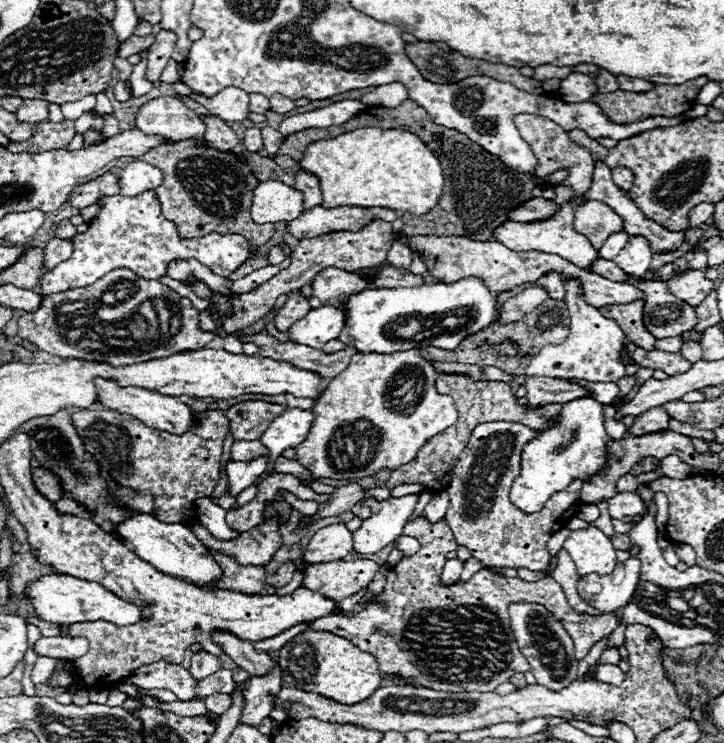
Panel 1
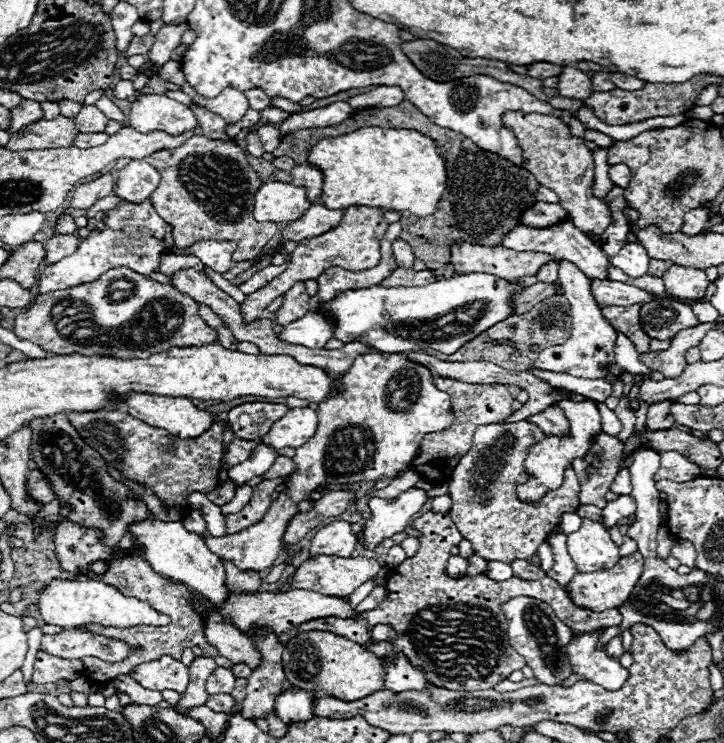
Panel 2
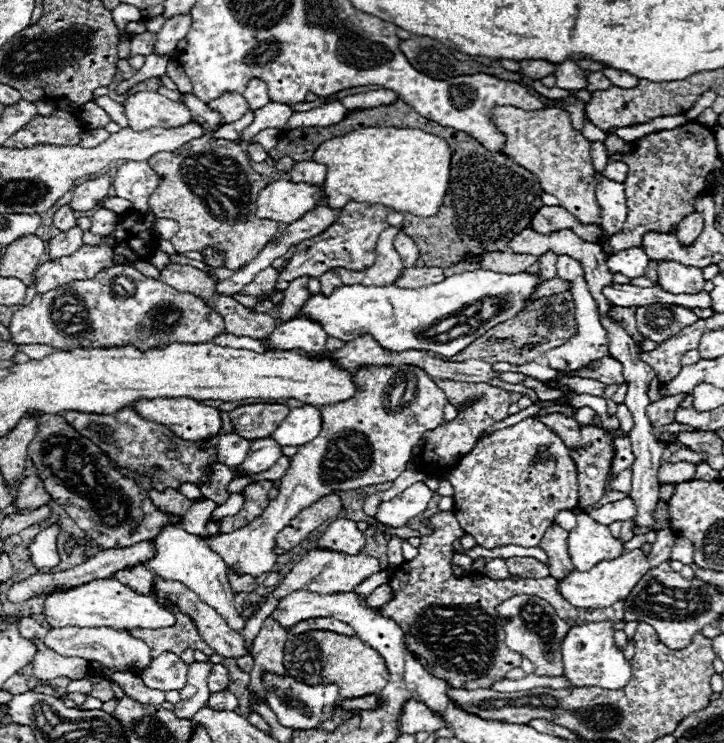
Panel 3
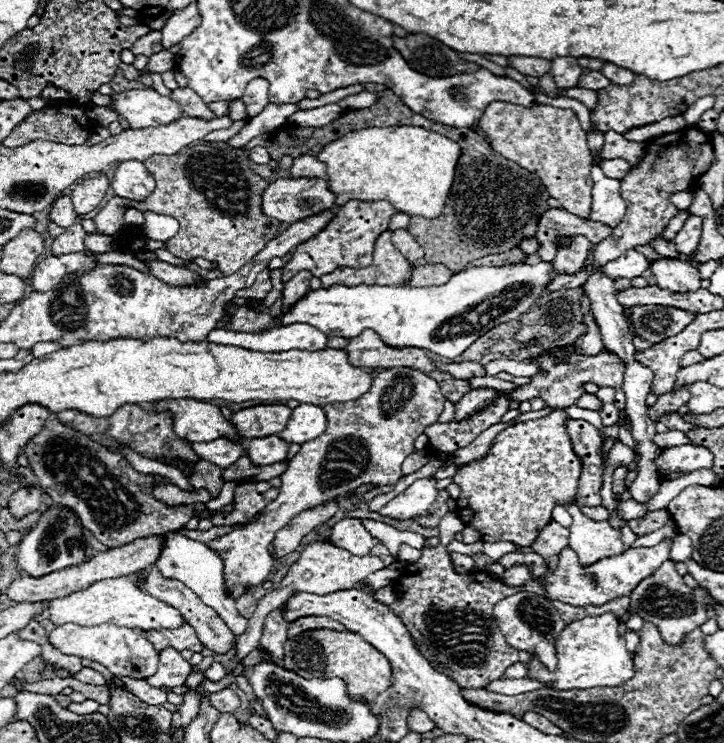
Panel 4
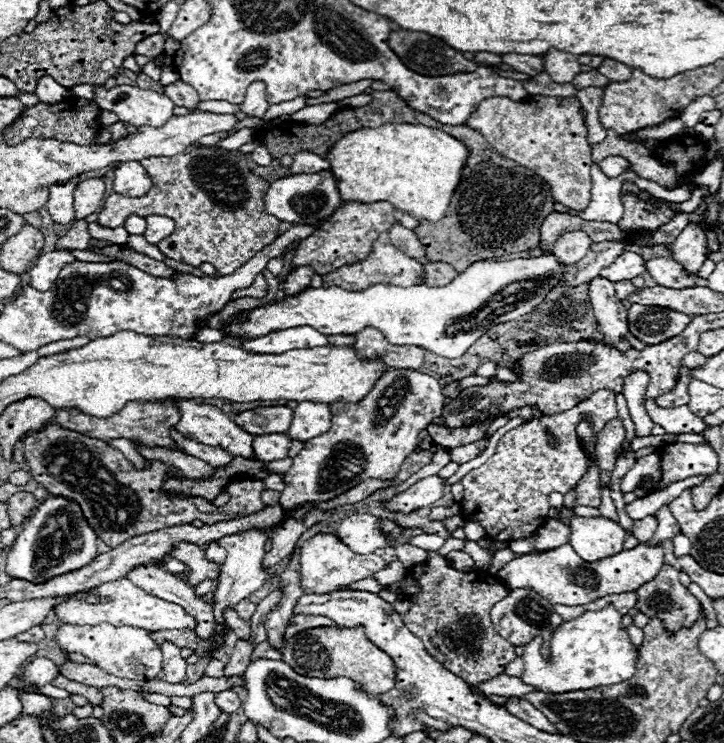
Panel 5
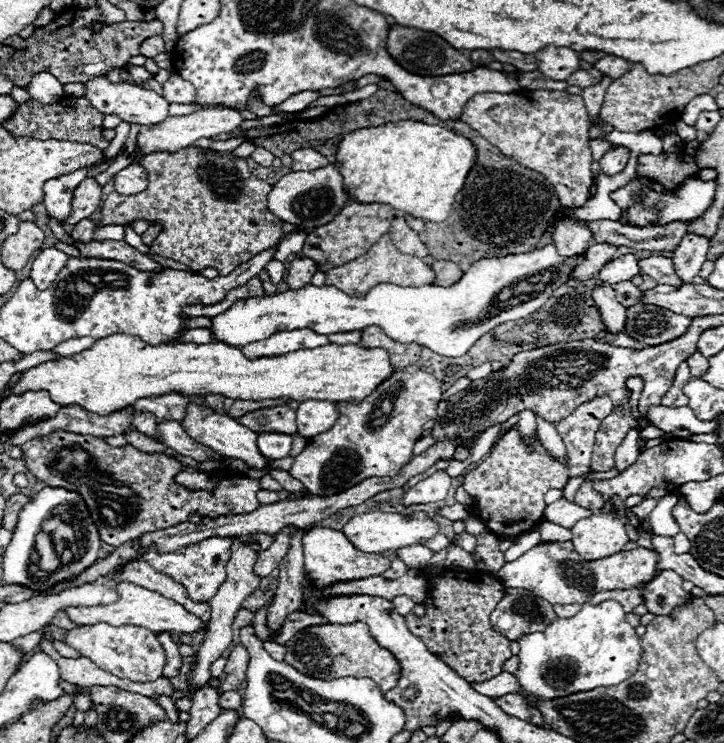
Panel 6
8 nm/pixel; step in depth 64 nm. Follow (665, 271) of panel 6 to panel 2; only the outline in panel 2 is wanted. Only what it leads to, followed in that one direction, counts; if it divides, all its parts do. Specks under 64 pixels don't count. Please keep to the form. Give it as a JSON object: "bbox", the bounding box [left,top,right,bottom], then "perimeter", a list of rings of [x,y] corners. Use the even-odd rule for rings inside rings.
{"bbox":[662,264,708,300],"perimeter":[[[674,264],[672,268],[666,270],[666,274],[662,276],[666,292],[676,296],[676,298],[684,298],[684,300],[700,300],[706,294],[708,288],[708,278],[702,270],[696,268],[684,268]]]}

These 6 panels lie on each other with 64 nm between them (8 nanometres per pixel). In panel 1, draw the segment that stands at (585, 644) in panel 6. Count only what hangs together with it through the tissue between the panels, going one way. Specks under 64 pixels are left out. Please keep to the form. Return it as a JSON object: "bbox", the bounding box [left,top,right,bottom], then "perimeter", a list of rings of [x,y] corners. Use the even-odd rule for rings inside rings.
{"bbox":[596,664,624,686],"perimeter":[[[602,664],[602,666],[598,666],[596,668],[596,680],[600,680],[600,682],[606,682],[606,684],[612,684],[612,686],[620,686],[622,684],[622,680],[624,680],[624,672],[618,668],[618,666],[614,666],[614,664]]]}

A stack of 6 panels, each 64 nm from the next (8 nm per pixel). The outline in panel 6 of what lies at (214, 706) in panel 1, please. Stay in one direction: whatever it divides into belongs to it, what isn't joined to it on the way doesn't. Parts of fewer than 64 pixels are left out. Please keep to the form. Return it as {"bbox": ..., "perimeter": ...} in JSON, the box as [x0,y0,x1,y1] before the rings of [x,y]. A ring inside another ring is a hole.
{"bbox":[218,690,242,710],"perimeter":[[[228,690],[228,692],[220,694],[218,704],[220,704],[222,710],[238,710],[242,706],[242,696],[238,692],[234,692],[234,690]]]}

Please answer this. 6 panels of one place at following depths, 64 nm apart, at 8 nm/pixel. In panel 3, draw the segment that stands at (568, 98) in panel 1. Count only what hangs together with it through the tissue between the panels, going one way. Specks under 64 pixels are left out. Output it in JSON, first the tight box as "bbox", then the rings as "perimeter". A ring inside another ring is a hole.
{"bbox":[554,60,586,92],"perimeter":[[[572,60],[556,64],[554,76],[556,76],[556,86],[562,90],[570,90],[570,92],[586,90],[586,72],[580,70]]]}

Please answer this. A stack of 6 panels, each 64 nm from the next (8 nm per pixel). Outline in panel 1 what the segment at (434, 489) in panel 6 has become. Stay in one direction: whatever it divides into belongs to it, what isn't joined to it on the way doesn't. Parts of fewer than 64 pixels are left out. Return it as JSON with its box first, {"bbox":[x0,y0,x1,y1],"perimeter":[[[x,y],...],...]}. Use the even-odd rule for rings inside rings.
{"bbox":[352,494,418,554],"perimeter":[[[408,494],[402,498],[390,498],[384,502],[368,500],[372,516],[362,522],[362,526],[352,534],[354,536],[354,552],[358,554],[376,554],[398,536],[402,536],[402,528],[408,522],[408,516],[414,512],[418,504],[416,494]]]}

